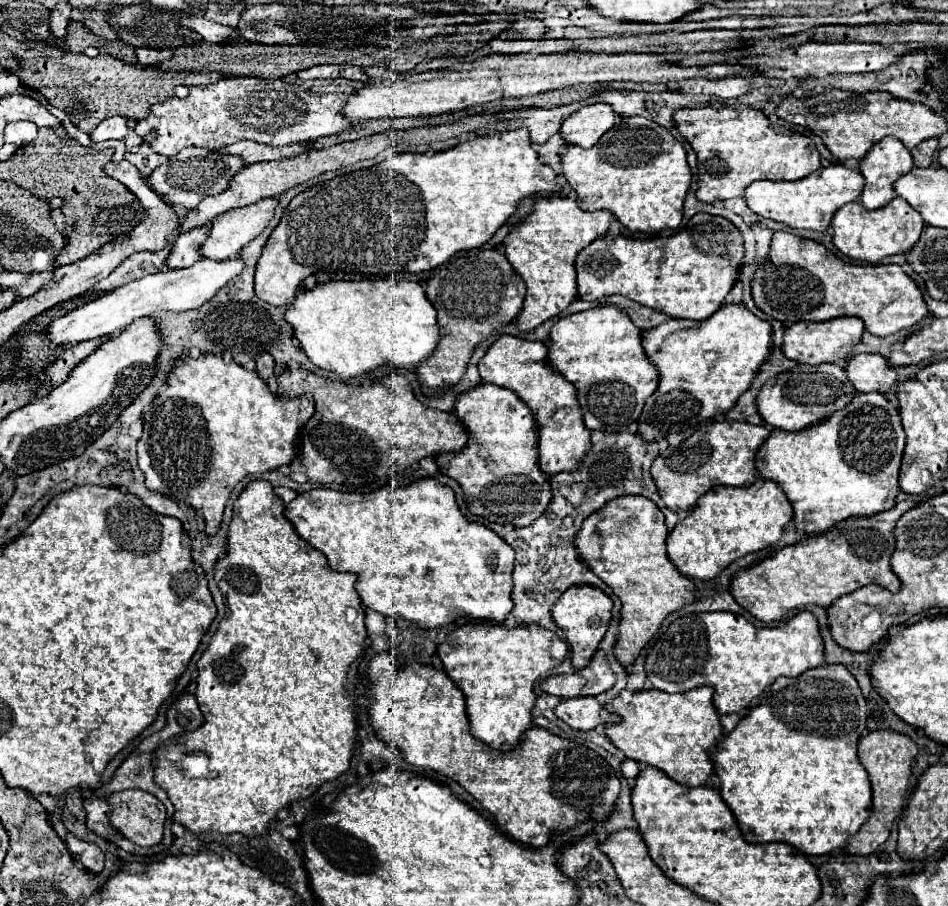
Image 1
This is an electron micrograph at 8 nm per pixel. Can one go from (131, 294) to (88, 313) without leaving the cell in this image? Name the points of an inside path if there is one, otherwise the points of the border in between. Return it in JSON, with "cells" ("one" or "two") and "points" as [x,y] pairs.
{"cells":"one","points":[[110,310]]}

